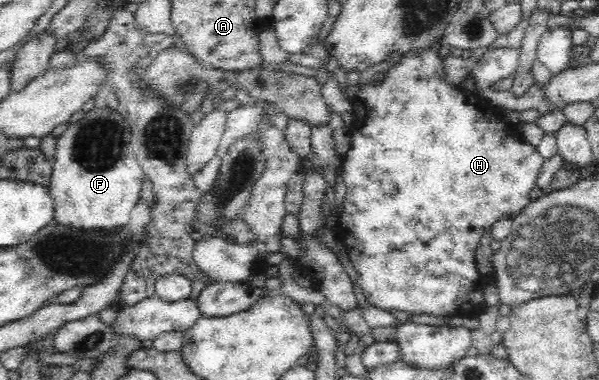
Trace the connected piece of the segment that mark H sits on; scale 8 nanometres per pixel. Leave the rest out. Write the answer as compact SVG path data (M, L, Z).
M436 44L430 51L410 54L402 59L402 65L385 73L385 80L379 85L364 85L356 94L362 101L362 109L356 108L356 120L349 125L351 132L351 146L342 157L342 184L346 186L346 194L343 202L343 210L339 214L336 223L338 235L342 236L342 246L350 258L350 262L356 270L359 283L366 300L371 306L382 310L400 310L408 316L432 316L432 318L454 318L454 316L470 316L478 312L484 306L484 290L468 290L478 288L482 281L487 279L480 276L474 252L478 248L480 238L484 232L491 230L492 224L502 218L514 219L531 201L530 190L536 186L536 177L544 159L539 155L536 147L528 145L516 139L511 139L511 124L494 118L490 114L492 105L485 104L478 97L465 93L461 88L448 84L444 79L442 61L439 58L438 49L443 46Z

